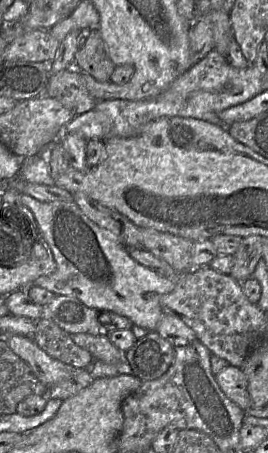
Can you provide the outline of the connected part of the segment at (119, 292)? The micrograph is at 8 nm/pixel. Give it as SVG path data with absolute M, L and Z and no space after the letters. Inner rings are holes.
M20 194L21 202L32 211L40 233L48 243L56 262L56 270L53 273L39 277L32 285L43 287L56 295L75 296L86 306L100 312L111 311L125 316L133 323L132 328L138 329L138 333L155 331L164 314L160 298L174 289L175 280L162 276L135 261L126 245L116 235L92 221L75 201L43 202L31 195Z

